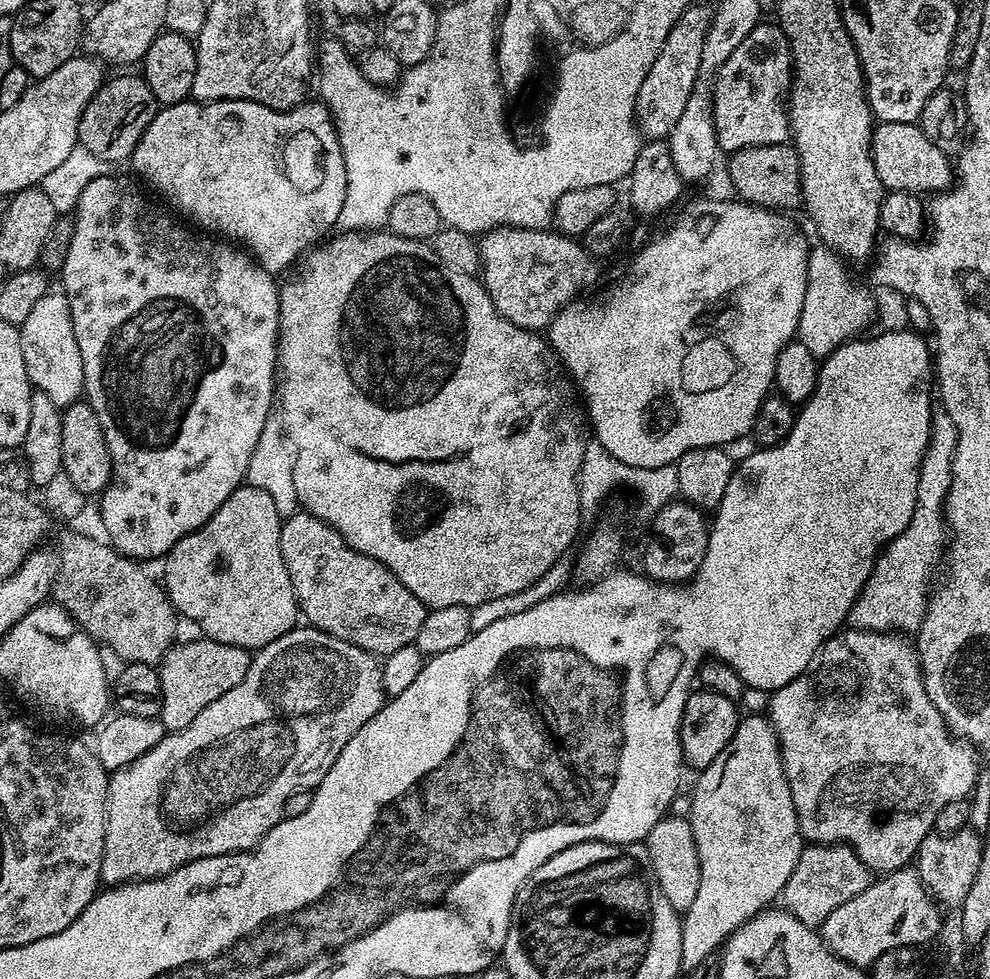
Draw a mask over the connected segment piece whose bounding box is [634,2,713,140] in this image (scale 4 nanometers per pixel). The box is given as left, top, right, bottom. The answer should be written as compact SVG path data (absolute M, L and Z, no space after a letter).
M689 3L678 22L674 22L670 34L666 34L666 42L662 42L650 71L642 81L642 90L638 90L634 123L640 129L641 137L664 140L674 130L674 122L682 118L682 110L686 110L686 101L690 99L690 90L694 90L694 78L698 78L702 46L712 15L702 5Z

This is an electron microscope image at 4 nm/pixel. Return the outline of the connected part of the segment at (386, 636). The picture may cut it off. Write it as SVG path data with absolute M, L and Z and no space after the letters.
M297 510L281 523L280 545L282 562L286 562L286 570L294 586L299 615L303 619L305 616L308 619L305 621L311 627L334 638L342 638L342 642L350 642L377 658L394 654L394 650L402 650L402 646L415 641L429 609L425 608L421 600L414 598L414 594L410 594L410 590L406 590L406 586L402 586L400 579L389 568L382 566L382 562L345 544L338 530L334 530L317 516L311 516L309 512Z

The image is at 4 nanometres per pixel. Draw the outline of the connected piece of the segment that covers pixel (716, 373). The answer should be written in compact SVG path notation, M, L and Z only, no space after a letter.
M731 198L732 200L692 200L680 213L676 216L676 221L665 230L664 236L656 236L636 257L632 260L632 265L628 268L628 273L605 294L604 300L592 300L587 304L584 298L577 298L571 304L567 304L562 311L556 315L551 324L546 329L546 339L552 345L552 349L556 351L556 355L560 358L560 363L564 365L569 376L572 377L579 395L582 397L583 403L586 405L586 416L590 421L590 428L596 431L594 436L595 443L606 446L606 450L610 450L610 454L614 454L614 458L618 458L618 462L622 462L626 466L634 466L635 468L657 468L658 466L666 466L667 464L675 464L677 460L682 458L682 454L686 454L695 448L718 448L728 446L731 440L740 440L743 436L747 437L752 431L752 424L756 420L758 410L762 406L765 396L769 395L770 389L773 387L776 378L776 356L788 344L793 343L796 336L796 327L800 321L802 312L802 302L806 292L806 278L808 277L808 254L810 244L804 241L804 236L787 220L785 213L780 210L770 208L760 208L756 204L745 204L739 198Z

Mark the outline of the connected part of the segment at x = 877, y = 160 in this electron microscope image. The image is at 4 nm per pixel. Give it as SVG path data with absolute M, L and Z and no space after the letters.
M877 123L872 130L872 162L882 186L888 192L910 192L913 194L935 194L954 183L953 161L926 134L919 123Z

